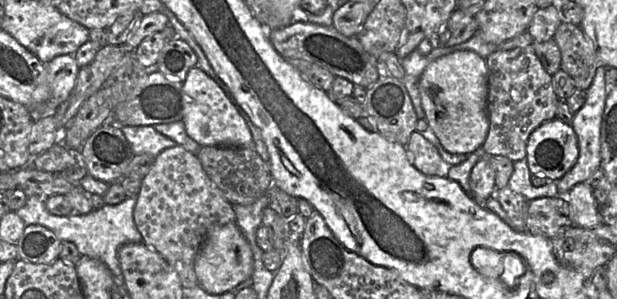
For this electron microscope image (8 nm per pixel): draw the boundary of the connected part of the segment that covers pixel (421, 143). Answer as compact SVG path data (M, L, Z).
M414 131L411 134L406 150L412 164L421 173L428 176L447 176L451 166L442 160L438 150L422 133Z

